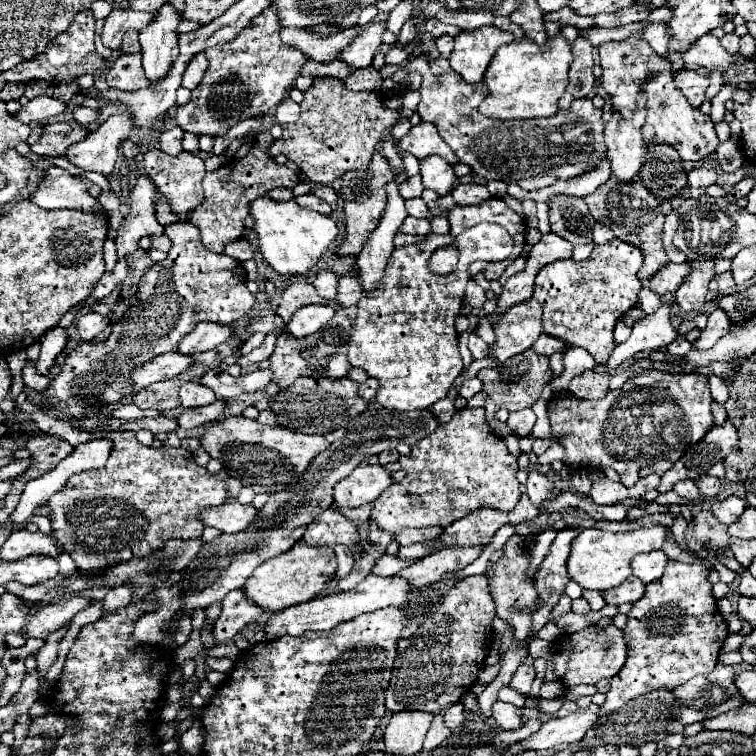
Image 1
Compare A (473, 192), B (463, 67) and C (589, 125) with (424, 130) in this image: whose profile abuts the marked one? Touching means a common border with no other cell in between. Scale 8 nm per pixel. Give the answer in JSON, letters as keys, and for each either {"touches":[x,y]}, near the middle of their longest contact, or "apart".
{"A":"apart","B":"apart","C":{"touches":[442,138]}}

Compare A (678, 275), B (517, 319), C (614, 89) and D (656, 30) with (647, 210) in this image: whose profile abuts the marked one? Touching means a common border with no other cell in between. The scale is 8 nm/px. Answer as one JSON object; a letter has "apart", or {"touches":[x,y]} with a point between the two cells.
{"A":{"touches":[659,269]},"B":"apart","C":"apart","D":"apart"}

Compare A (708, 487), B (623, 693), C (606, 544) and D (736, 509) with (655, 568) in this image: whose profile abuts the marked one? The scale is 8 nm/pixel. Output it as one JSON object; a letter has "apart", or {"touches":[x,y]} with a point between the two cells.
{"A":"apart","B":{"touches":[660,576]},"C":{"touches":[638,554]},"D":"apart"}

